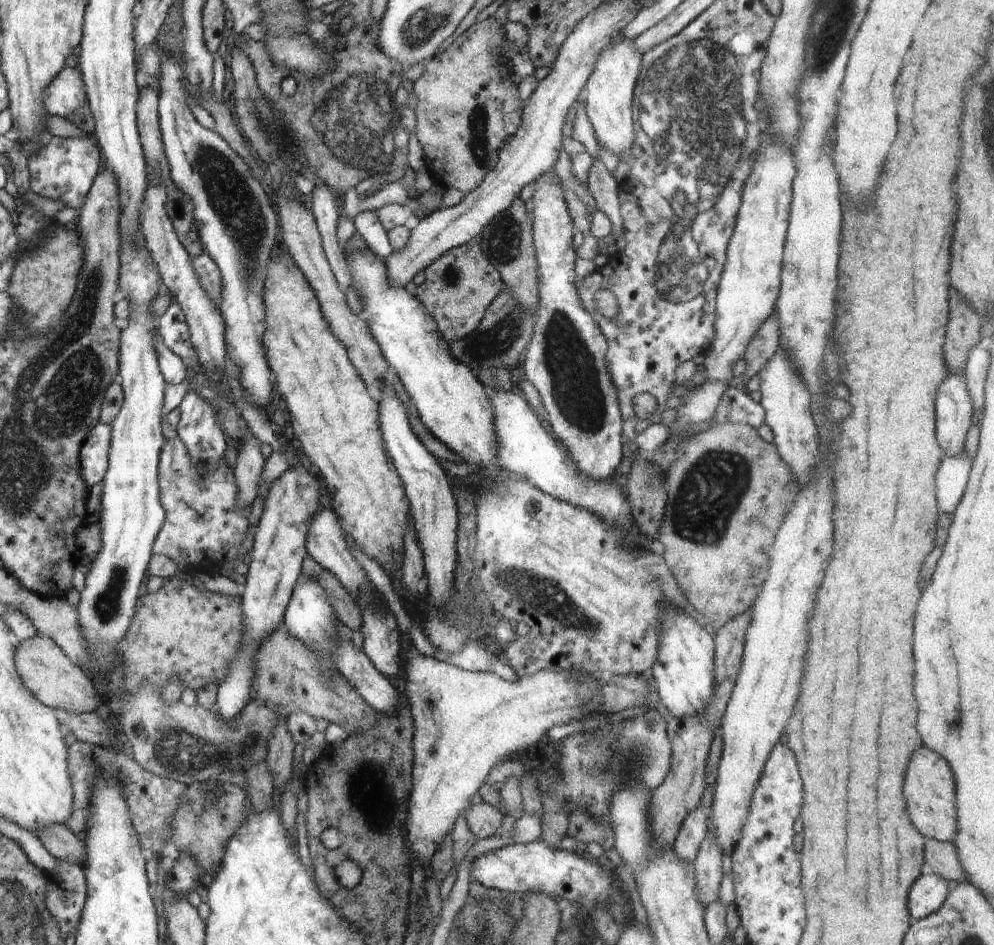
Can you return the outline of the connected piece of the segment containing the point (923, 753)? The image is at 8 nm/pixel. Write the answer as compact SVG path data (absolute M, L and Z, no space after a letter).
M922 746L912 754L904 774L904 802L916 830L927 839L951 841L957 829L955 780L950 765L937 752Z

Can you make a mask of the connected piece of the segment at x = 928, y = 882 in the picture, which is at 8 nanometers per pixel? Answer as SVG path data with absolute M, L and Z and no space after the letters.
M928 865L922 867L922 874L912 884L908 894L908 914L911 923L936 912L947 897L947 882Z

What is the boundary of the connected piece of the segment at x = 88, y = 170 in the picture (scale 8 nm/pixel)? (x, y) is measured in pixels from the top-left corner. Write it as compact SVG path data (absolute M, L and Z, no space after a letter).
M48 133L44 141L44 148L29 157L30 190L44 198L60 200L67 208L81 209L102 169L102 149L87 136L59 138Z

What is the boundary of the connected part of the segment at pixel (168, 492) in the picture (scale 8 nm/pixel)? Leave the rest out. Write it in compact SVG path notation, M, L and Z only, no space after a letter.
M179 437L174 438L174 440L165 440L159 460L159 498L166 518L162 529L156 536L152 554L170 558L178 566L179 571L187 573L202 572L218 575L221 574L228 562L235 561L235 572L246 575L249 566L244 563L242 557L238 556L238 553L247 532L250 530L248 518L250 518L251 508L237 506L238 486L236 486L232 467L228 466L224 457L220 458L218 466L212 470L208 466L204 466L202 462L194 464L194 460L190 458L184 442Z

